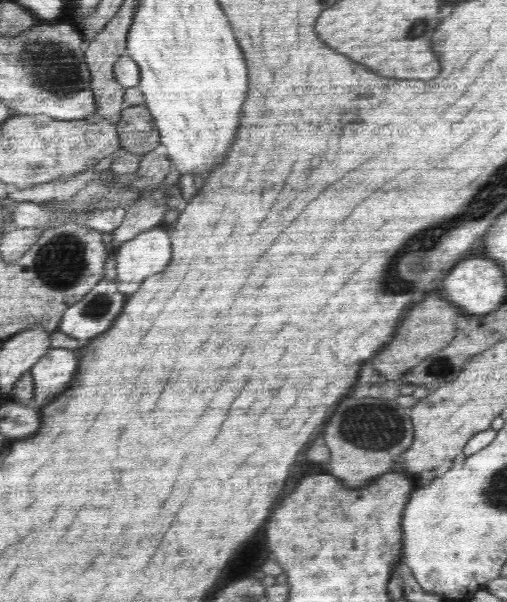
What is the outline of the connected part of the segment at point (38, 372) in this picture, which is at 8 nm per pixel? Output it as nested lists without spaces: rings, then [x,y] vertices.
[[[49,348],[49,352],[28,370],[35,385],[32,407],[41,408],[49,404],[55,394],[61,394],[73,380],[77,364],[77,356],[68,348]]]

